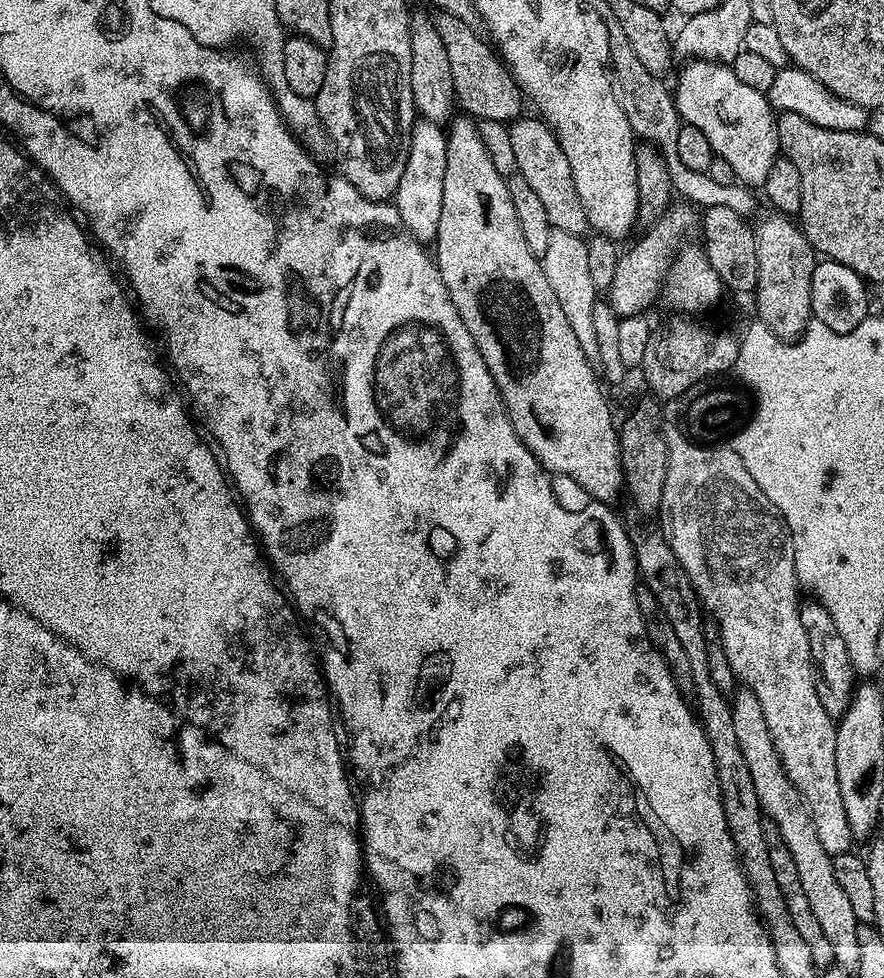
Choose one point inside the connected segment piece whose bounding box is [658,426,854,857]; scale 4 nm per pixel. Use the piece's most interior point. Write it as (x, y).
(732, 542)

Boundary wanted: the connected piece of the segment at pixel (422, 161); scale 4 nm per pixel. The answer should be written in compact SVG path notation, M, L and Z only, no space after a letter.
M420 118L412 126L406 170L402 170L402 182L398 182L394 203L403 231L413 240L432 242L438 234L438 221L442 218L442 182L446 179L447 141L445 129L430 120Z

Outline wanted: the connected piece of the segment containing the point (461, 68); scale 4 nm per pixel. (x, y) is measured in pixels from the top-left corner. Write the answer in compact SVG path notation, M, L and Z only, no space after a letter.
M455 21L453 32L444 32L446 54L450 54L450 74L454 74L454 90L459 107L477 121L493 120L507 125L521 115L522 93L508 65L494 51L493 45L479 36L476 28Z

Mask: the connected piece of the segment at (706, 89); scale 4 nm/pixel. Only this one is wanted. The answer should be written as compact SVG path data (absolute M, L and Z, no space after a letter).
M689 59L674 84L674 99L681 121L698 126L710 142L713 153L734 169L744 186L762 186L770 166L781 155L776 129L777 113L765 93L746 86L731 66L715 60Z

